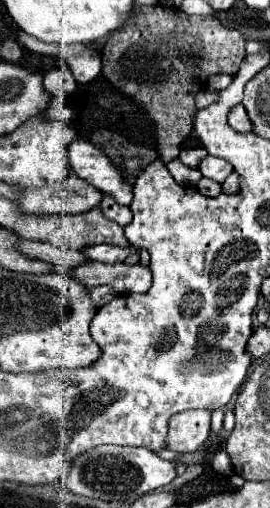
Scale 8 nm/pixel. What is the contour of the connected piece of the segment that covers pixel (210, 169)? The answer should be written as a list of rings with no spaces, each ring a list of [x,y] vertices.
[[[207,155],[205,159],[201,159],[197,169],[201,171],[203,177],[209,177],[217,183],[223,183],[229,177],[229,173],[233,171],[233,167],[225,159],[219,159],[219,157],[213,157],[213,155]]]

